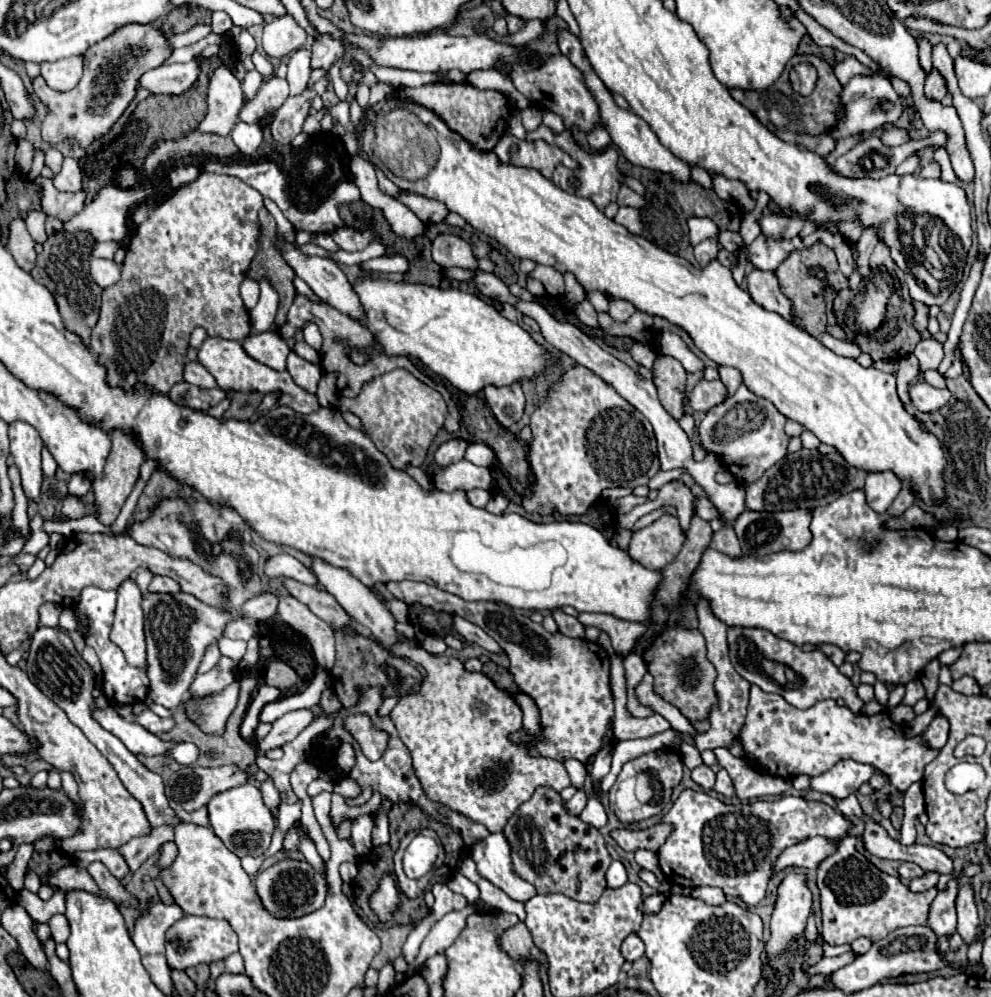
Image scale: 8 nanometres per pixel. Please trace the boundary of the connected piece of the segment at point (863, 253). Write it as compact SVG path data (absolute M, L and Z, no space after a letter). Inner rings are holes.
M871 226L871 228L865 228L863 230L863 236L859 238L857 242L857 248L859 248L859 270L861 270L861 276L867 276L869 274L869 256L873 252L873 248L877 246L879 242L879 236L877 236L877 228Z

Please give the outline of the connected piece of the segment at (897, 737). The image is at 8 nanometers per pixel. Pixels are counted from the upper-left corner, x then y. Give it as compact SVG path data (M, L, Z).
M751 686L741 742L747 760L763 774L783 778L795 778L801 774L819 776L835 762L851 758L873 764L877 770L887 774L891 786L901 792L905 792L913 782L919 782L925 766L939 754L937 748L927 748L927 744L923 744L923 734L907 736L903 726L893 722L887 712L875 716L855 714L847 706L839 706L835 700L823 700L811 708L799 710L793 704L787 704L783 696L767 694L759 686Z

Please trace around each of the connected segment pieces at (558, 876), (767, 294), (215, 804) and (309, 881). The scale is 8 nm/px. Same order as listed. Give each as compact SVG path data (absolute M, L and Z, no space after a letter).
M539 786L533 796L523 802L517 812L509 818L509 822L503 828L503 836L507 838L509 846L511 846L511 860L513 860L513 872L527 880L529 884L535 886L537 894L565 894L577 902L597 902L599 896L603 894L603 890L607 888L605 882L605 870L611 864L611 856L607 852L605 846L605 838L601 836L601 832L589 824L585 824L579 816L569 814L565 802L561 800L561 796L547 786Z
M755 268L747 276L747 290L761 308L765 308L769 312L777 312L787 322L795 322L793 312L791 312L791 300L787 300L787 296L783 296L777 276L773 272L763 272L763 270Z
M241 784L241 786L215 794L209 800L207 810L209 810L209 826L221 838L221 842L231 852L235 852L239 858L243 858L247 854L261 856L269 848L271 836L275 830L275 820L273 820L271 812L265 808L265 804L261 800L261 792L253 784Z
M283 860L265 872L261 872L255 880L255 888L263 900L263 906L277 918L297 918L305 916L323 906L327 896L325 878L311 868L307 862L299 860Z

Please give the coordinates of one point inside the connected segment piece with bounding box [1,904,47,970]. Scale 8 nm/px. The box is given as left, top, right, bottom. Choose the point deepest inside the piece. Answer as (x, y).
(15, 920)

